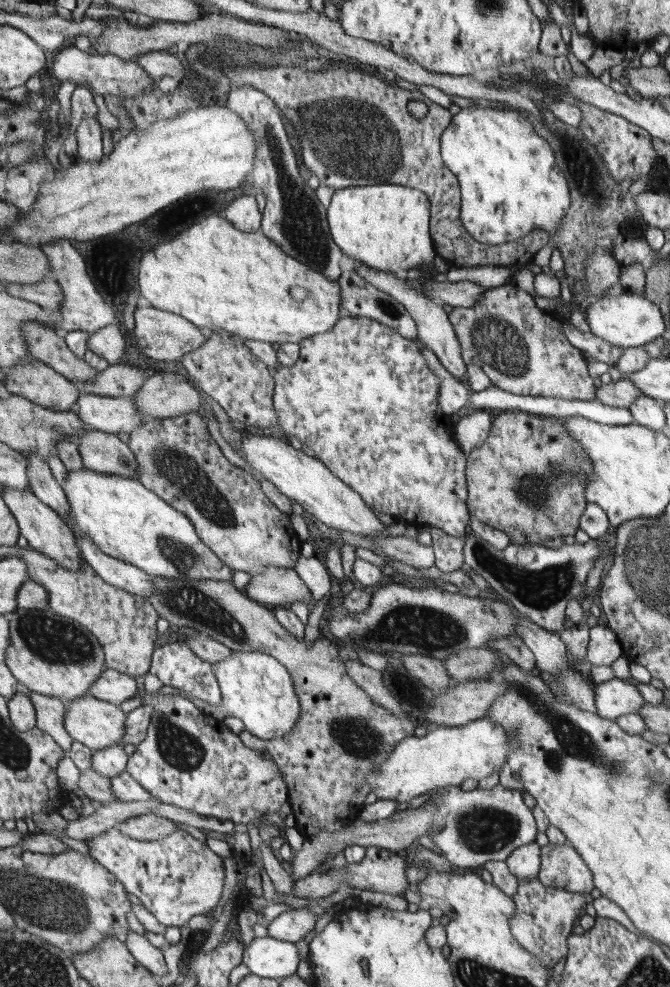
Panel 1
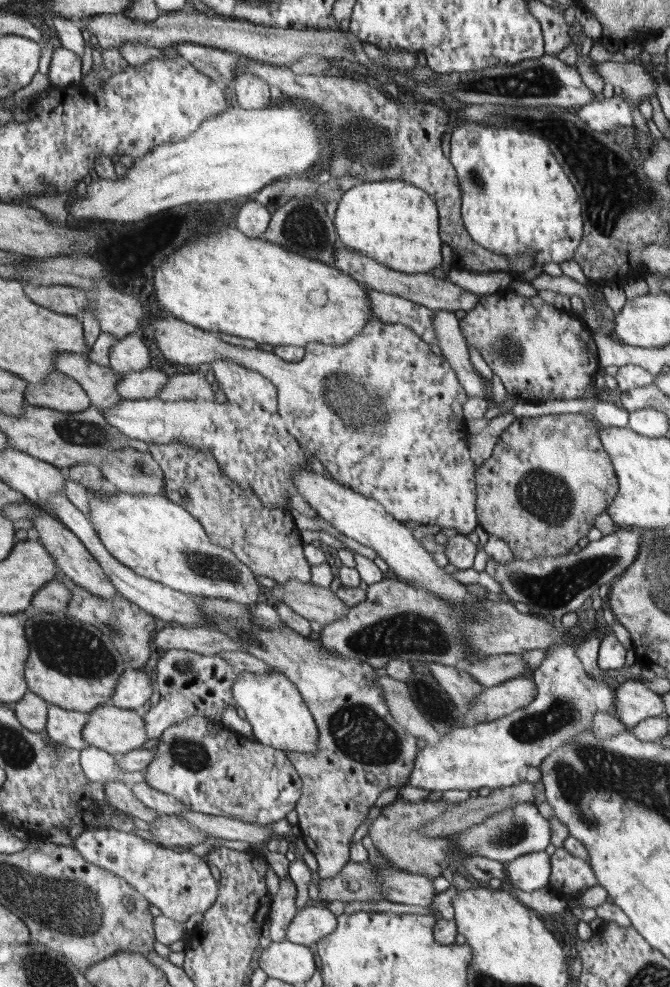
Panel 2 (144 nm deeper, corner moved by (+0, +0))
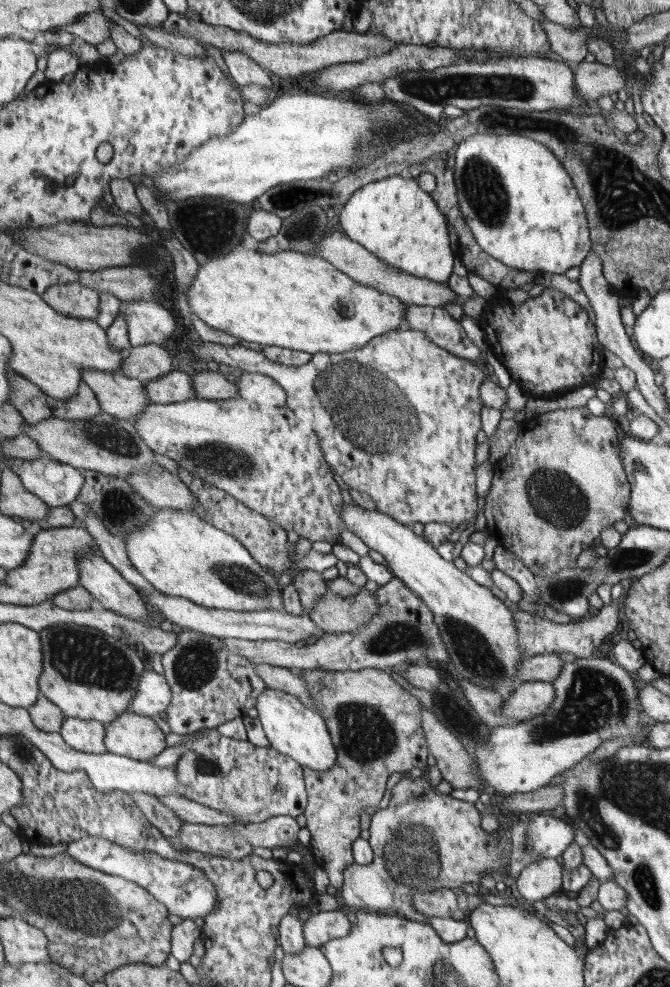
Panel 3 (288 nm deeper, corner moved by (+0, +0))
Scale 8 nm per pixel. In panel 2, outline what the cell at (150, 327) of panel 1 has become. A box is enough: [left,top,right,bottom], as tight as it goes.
[149,316,479,536]

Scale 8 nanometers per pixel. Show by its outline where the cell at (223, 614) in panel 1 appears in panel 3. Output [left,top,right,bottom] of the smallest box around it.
[291,668,429,890]

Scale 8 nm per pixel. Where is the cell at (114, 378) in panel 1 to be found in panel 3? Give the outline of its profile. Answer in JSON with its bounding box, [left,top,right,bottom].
[143,370,195,404]

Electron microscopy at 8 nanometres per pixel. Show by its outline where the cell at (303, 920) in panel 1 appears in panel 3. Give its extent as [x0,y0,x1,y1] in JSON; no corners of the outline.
[303,912,351,948]

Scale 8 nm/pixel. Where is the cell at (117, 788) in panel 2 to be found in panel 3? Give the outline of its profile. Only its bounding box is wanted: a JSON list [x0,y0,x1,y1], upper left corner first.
[129,792,183,838]

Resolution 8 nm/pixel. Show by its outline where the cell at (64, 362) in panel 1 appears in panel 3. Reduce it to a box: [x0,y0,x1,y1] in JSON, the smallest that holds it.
[83,368,151,424]

